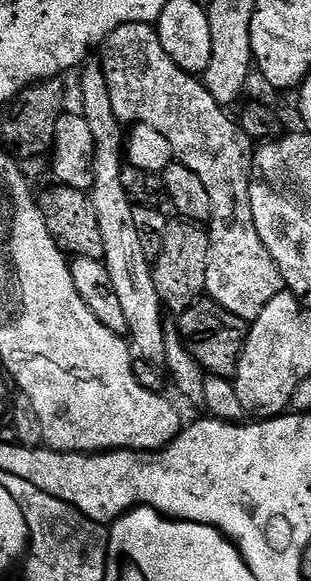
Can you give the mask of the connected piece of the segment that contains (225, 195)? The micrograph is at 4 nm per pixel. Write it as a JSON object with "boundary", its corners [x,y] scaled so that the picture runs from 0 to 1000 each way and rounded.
{"boundary":[[[412,40],[383,43],[338,65],[322,83],[318,107],[344,136],[344,160],[357,164],[357,188],[370,188],[370,201],[395,215],[457,212],[537,236],[566,279],[601,284],[614,298],[653,312],[666,324],[666,339],[678,339],[685,373],[666,386],[672,399],[672,441],[666,442],[666,484],[659,508],[685,515],[730,539],[756,539],[756,546],[810,552],[859,532],[871,511],[910,499],[910,482],[897,470],[897,456],[859,435],[833,401],[820,394],[820,373],[807,367],[807,332],[801,317],[814,306],[814,270],[820,248],[781,229],[772,210],[733,198],[727,186],[678,167],[656,141],[637,131],[608,129],[550,98],[537,98],[537,84],[511,71],[511,57],[489,40]]]}

